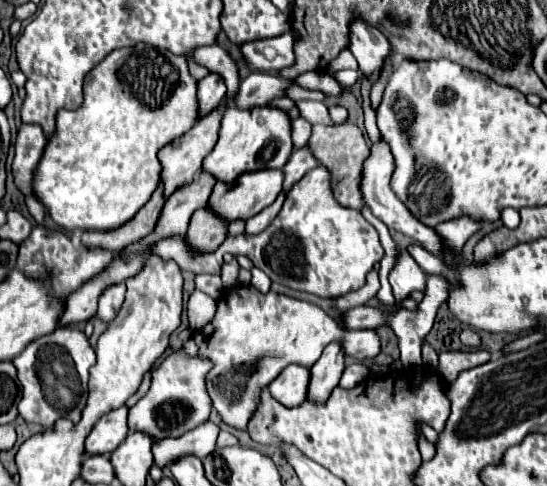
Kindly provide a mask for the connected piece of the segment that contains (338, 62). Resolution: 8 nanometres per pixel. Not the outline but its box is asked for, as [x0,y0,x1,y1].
[328,50,358,74]

